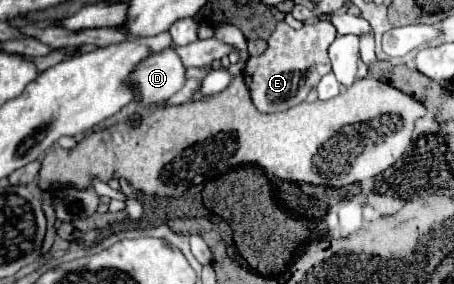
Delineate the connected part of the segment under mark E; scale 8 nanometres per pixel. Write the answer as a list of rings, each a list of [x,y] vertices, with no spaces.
[[[327,19],[305,21],[301,29],[293,29],[285,21],[277,23],[275,31],[267,39],[265,53],[251,57],[245,65],[243,75],[251,91],[253,105],[261,113],[275,113],[303,103],[307,93],[313,87],[317,87],[323,75],[331,71],[327,49],[335,41],[335,37],[337,37],[337,29]]]

